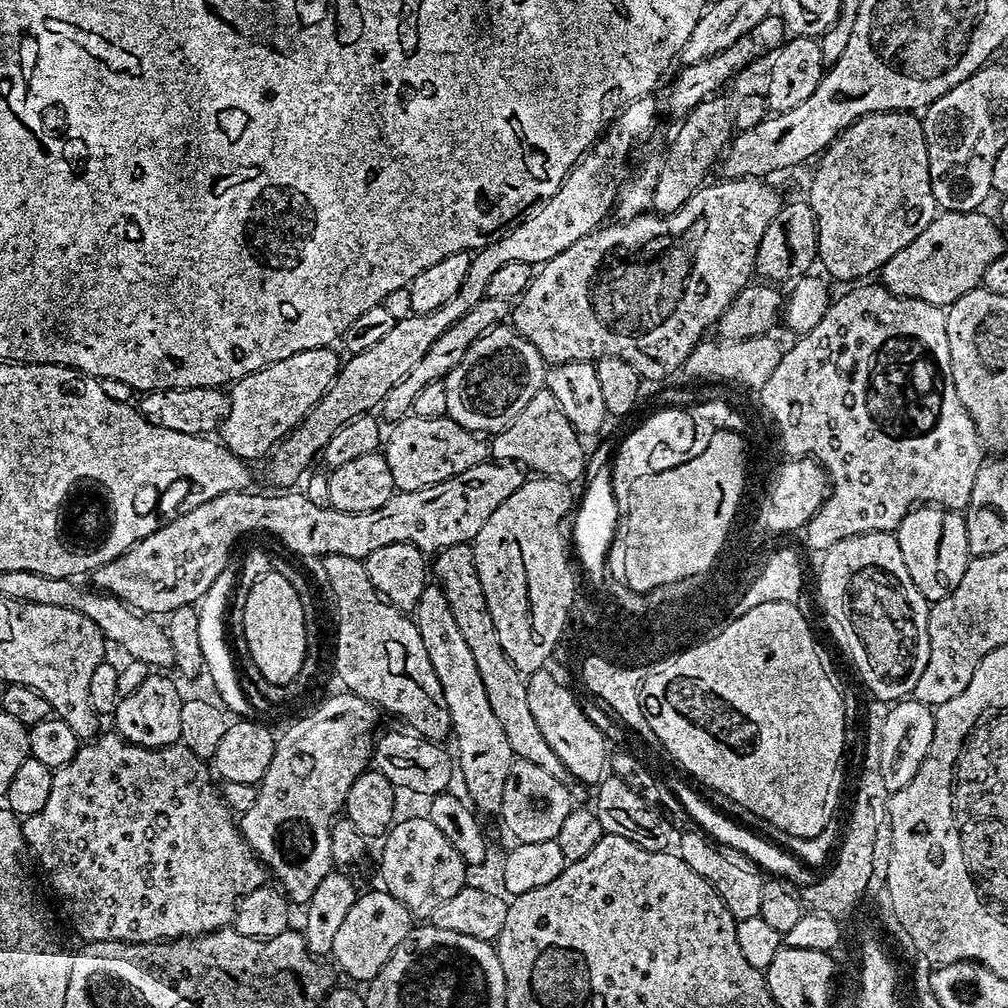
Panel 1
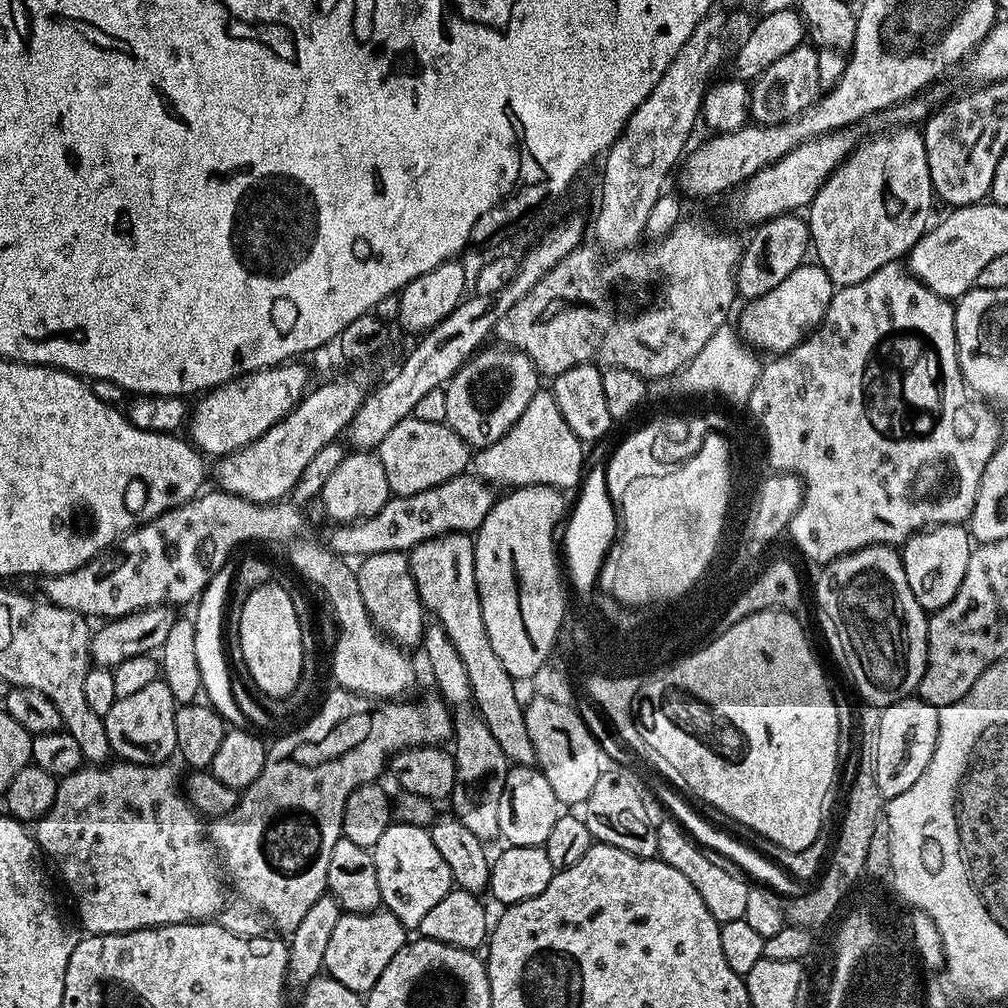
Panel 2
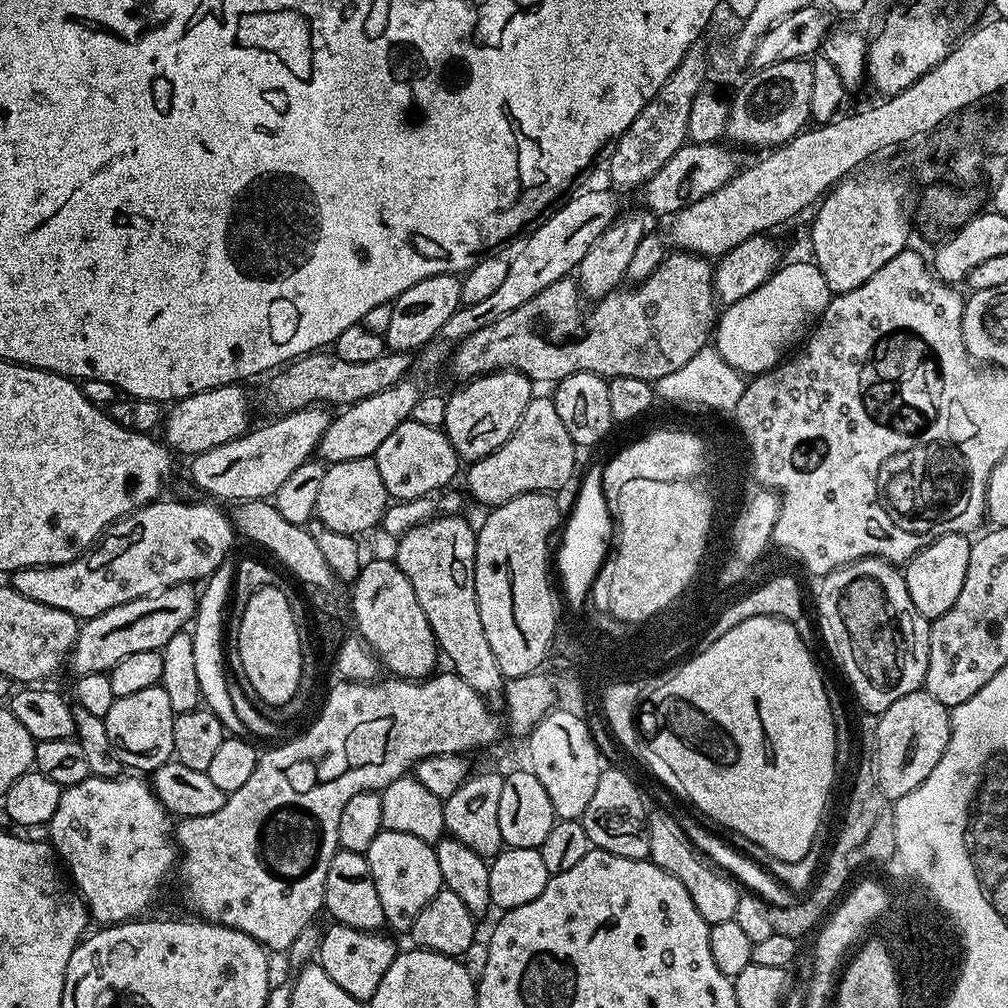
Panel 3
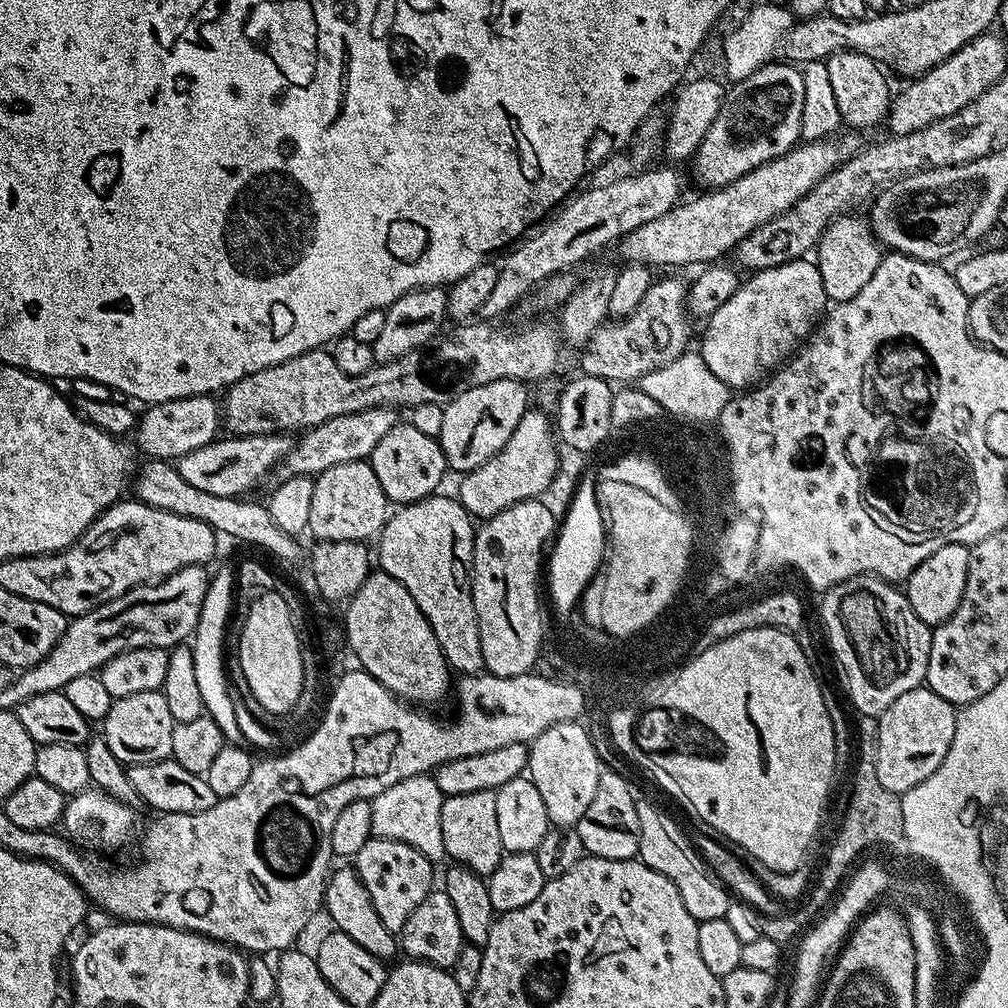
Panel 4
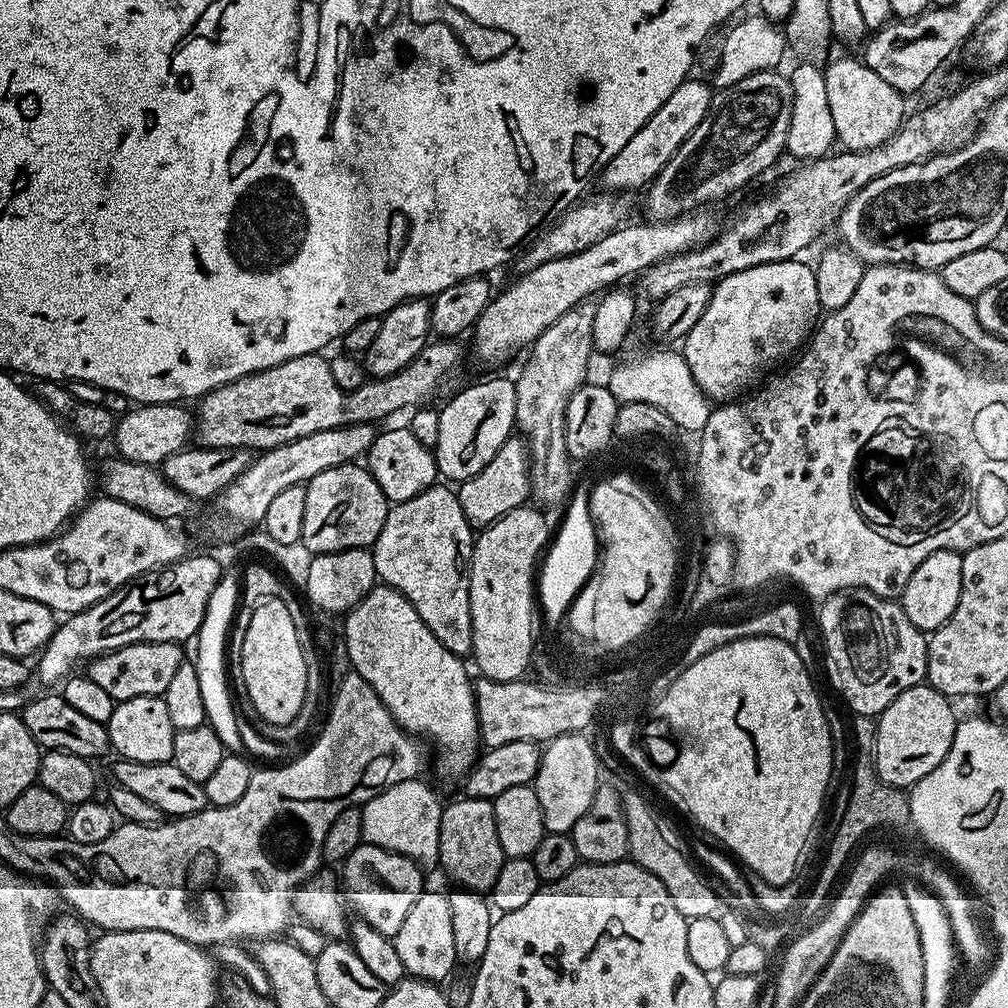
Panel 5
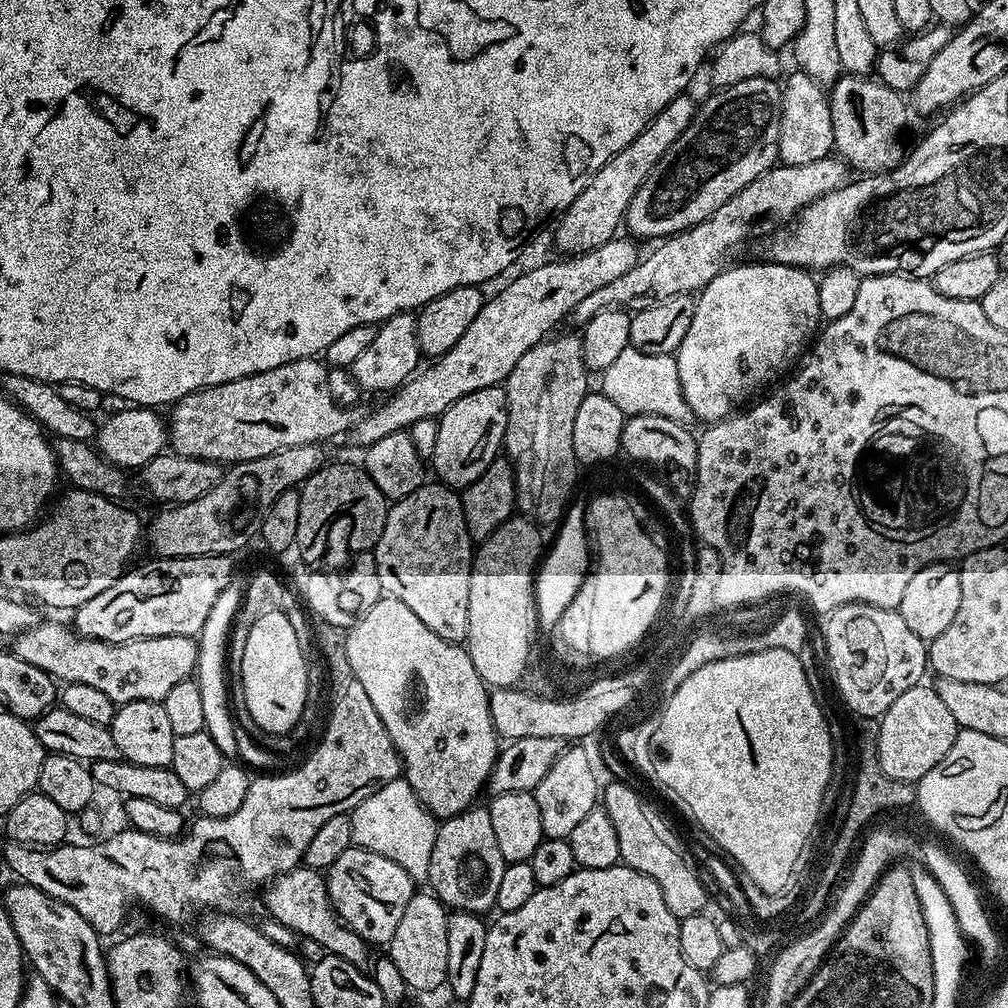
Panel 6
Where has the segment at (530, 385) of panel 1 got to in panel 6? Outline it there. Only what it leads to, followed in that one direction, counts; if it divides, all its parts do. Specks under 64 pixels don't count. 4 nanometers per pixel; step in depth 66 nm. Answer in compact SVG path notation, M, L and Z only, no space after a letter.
M503 387L474 390L474 394L458 398L438 417L438 443L430 461L431 471L436 471L435 479L453 490L473 484L486 466L501 455L507 425L508 399Z

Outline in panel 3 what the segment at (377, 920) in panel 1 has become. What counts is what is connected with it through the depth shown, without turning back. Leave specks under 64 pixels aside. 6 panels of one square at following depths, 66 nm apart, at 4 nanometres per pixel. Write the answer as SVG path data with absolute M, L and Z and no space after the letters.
M335 922L329 925L320 936L318 962L324 967L326 974L330 974L330 978L334 978L334 982L338 982L342 990L346 990L346 994L361 1002L371 1000L374 990L378 990L378 982L382 982L382 974L386 974L390 962L394 962L397 945L392 945L384 934L354 930Z

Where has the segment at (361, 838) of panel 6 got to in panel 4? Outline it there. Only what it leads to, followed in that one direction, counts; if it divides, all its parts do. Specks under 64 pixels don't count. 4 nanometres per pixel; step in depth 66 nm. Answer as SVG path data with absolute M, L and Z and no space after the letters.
M428 774L416 775L395 783L382 794L372 798L371 828L377 839L406 842L414 846L433 864L445 859L442 842L441 810L444 797L435 777Z

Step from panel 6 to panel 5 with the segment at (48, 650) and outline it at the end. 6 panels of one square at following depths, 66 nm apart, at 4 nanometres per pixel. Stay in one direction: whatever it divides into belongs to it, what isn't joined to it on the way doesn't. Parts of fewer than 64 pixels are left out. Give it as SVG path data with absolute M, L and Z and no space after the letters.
M170 642L122 646L97 656L87 665L86 675L98 682L98 686L102 686L102 690L106 690L106 694L110 694L110 698L117 702L143 696L163 696L166 686L170 686L178 671L178 666L186 663L182 649L180 644Z

